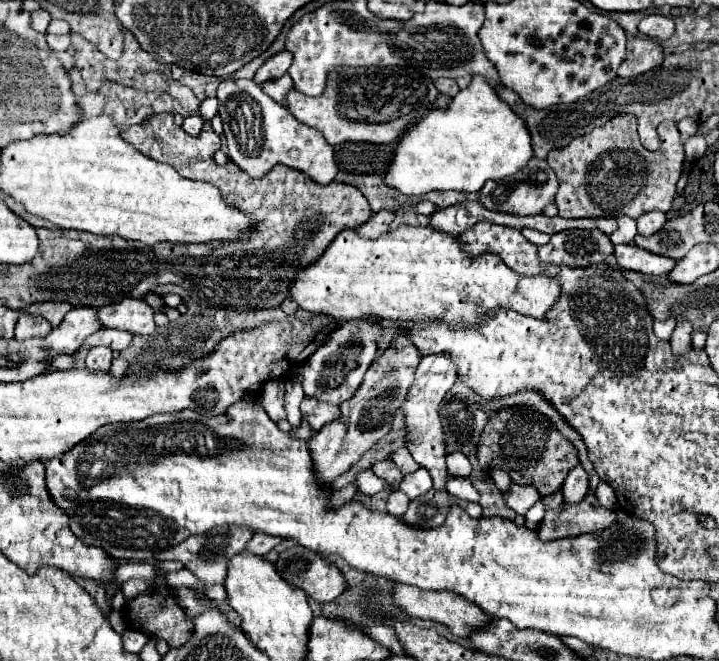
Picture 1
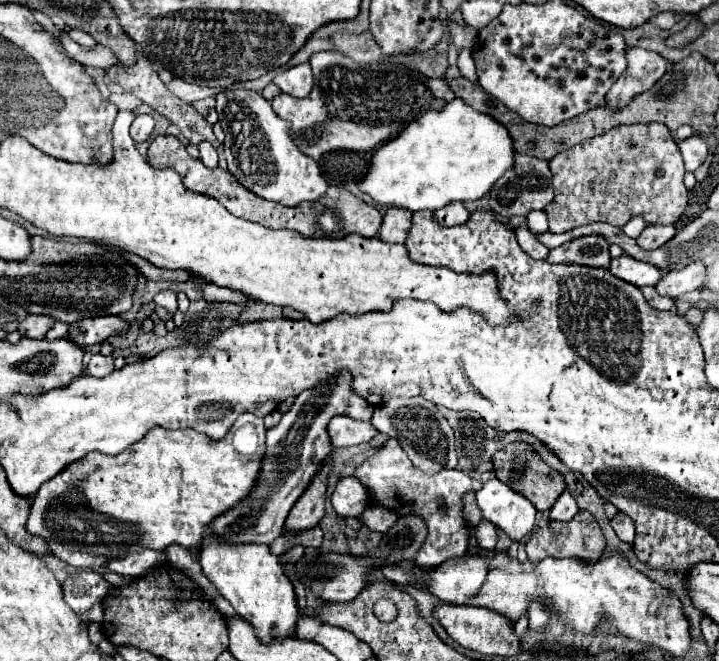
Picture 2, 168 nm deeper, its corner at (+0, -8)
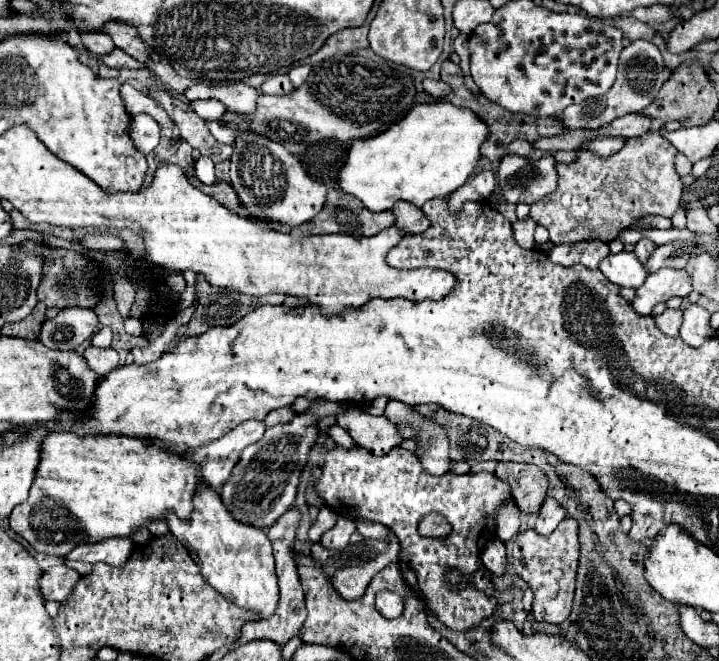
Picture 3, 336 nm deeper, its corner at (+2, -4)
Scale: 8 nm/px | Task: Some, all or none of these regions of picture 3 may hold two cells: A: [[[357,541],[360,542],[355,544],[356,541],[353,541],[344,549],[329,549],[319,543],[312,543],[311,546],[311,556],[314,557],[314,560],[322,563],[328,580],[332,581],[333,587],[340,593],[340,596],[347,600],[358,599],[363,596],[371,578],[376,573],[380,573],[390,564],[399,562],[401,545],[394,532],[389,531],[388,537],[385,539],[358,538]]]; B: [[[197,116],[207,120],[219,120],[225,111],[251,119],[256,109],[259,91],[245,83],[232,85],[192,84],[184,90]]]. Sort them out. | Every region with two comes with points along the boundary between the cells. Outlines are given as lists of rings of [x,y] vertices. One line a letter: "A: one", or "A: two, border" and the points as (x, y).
A: one
B: two, border (190, 101), (194, 98), (214, 98), (226, 110)

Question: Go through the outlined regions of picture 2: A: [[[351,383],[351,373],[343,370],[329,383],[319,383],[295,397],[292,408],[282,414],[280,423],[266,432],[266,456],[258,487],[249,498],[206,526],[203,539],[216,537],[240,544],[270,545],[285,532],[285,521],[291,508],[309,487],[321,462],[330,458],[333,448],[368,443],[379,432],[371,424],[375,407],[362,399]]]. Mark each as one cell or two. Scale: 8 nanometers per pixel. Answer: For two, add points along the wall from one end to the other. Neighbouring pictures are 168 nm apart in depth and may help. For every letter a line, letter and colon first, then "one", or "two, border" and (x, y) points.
A: two, border (370, 421), (356, 420), (345, 414), (334, 415), (326, 427), (329, 442), (333, 447)

